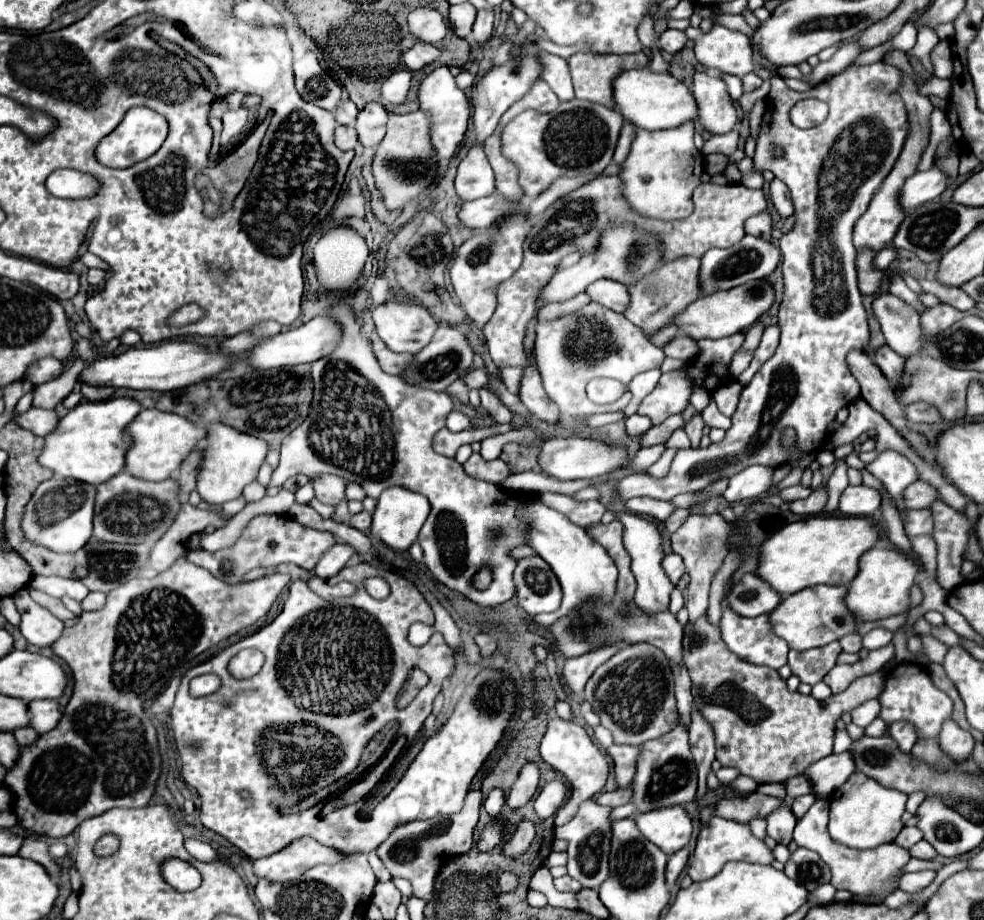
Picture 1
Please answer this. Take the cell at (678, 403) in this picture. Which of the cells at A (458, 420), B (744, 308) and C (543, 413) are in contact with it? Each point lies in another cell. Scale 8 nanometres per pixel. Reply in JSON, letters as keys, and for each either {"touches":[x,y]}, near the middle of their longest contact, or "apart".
{"A":"apart","B":{"touches":[720,337]},"C":"apart"}

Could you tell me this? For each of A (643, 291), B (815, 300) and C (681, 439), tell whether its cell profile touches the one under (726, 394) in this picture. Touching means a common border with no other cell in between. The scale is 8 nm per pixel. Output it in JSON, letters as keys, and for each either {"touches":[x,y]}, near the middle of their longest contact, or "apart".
{"A":"apart","B":{"touches":[738,401]},"C":"apart"}

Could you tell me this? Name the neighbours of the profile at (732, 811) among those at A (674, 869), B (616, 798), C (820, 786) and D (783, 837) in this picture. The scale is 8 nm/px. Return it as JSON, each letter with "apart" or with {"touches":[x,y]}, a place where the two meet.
{"A":"apart","B":"apart","C":"apart","D":{"touches":[776,809]}}

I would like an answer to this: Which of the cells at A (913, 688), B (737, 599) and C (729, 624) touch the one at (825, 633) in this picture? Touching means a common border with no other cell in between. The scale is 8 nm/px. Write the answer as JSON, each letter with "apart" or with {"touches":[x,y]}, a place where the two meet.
{"A":"apart","B":{"touches":[777,605]},"C":{"touches":[776,633]}}

